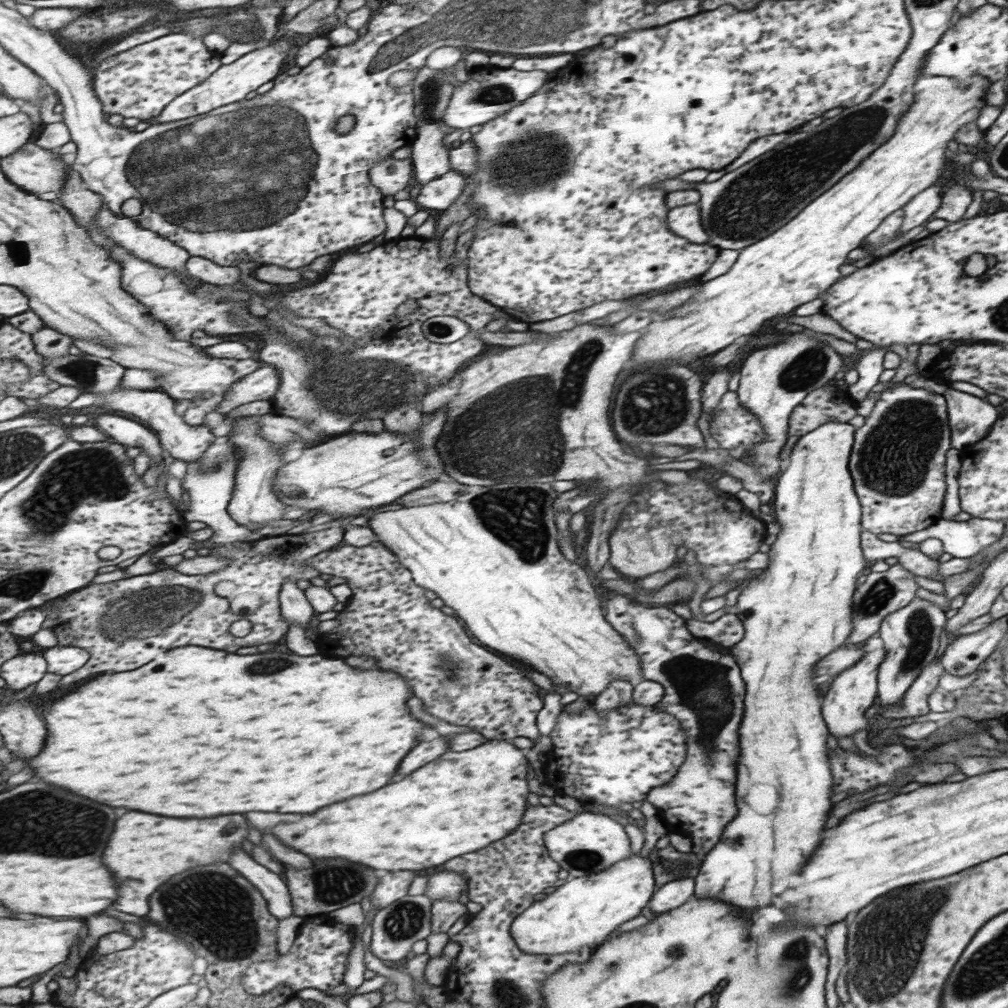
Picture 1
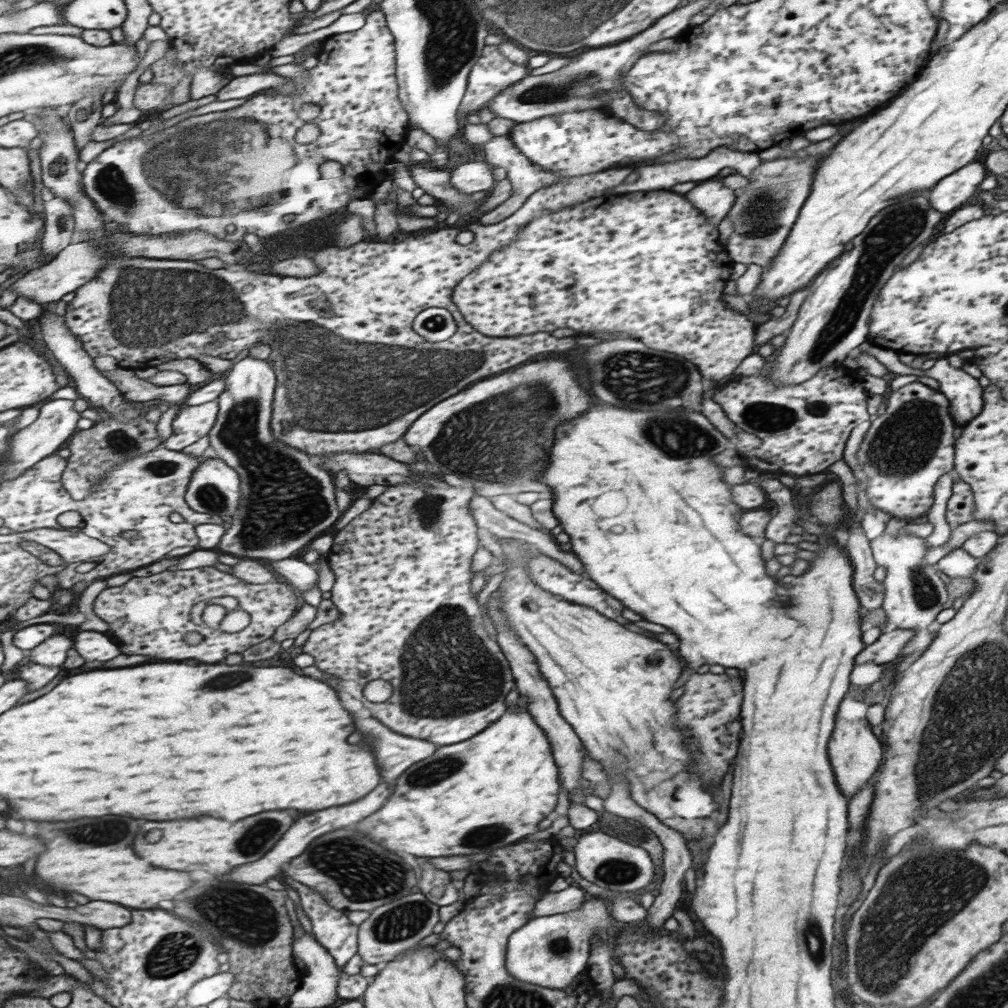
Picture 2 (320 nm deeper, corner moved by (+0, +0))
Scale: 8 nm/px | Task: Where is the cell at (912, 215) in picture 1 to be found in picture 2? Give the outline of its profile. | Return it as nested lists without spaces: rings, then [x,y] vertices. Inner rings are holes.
[[[979,162],[967,164],[961,168],[961,172],[953,172],[953,176],[948,176],[935,184],[928,192],[928,201],[933,210],[947,214],[957,210],[967,198],[975,192],[977,184],[985,178],[983,166]]]

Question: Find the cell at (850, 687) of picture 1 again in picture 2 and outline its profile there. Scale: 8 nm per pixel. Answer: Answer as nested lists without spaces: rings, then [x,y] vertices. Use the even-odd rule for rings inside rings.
[[[865,719],[859,721],[837,720],[837,732],[833,732],[833,744],[829,744],[829,756],[833,756],[833,768],[837,768],[837,780],[845,788],[845,796],[853,796],[863,788],[881,760],[881,744],[871,734]]]

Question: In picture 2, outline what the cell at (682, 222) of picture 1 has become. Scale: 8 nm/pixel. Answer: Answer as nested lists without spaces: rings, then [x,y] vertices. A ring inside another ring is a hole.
[[[707,180],[707,182],[697,184],[684,196],[699,212],[706,216],[709,224],[717,225],[728,213],[736,194],[735,190],[723,186],[719,180]]]

